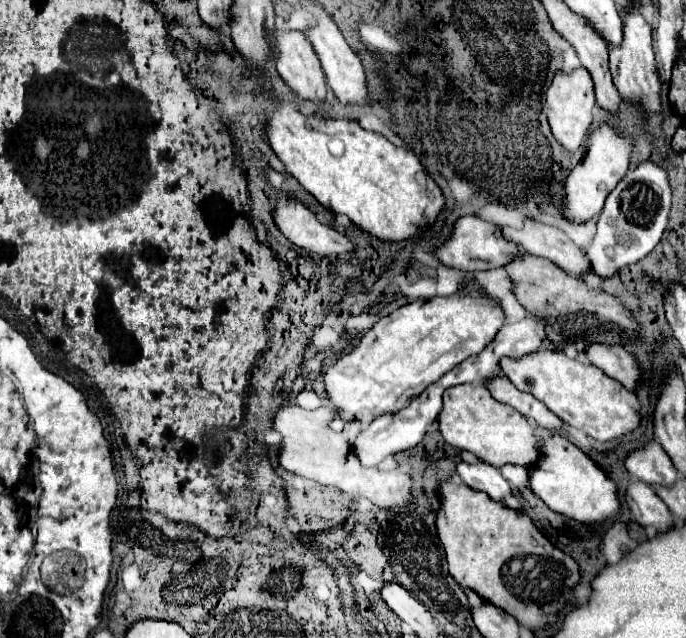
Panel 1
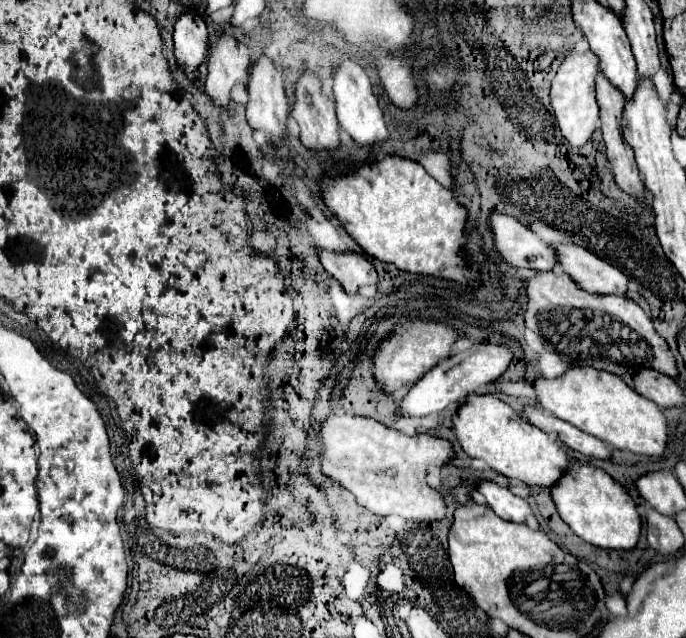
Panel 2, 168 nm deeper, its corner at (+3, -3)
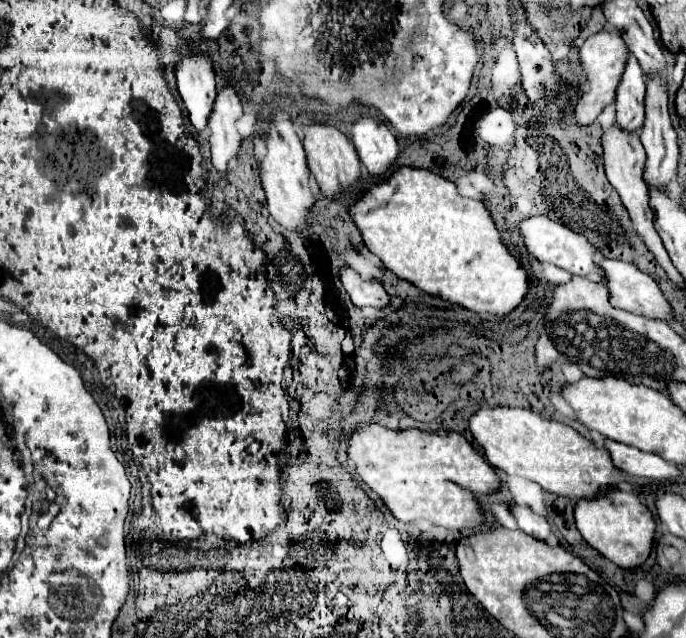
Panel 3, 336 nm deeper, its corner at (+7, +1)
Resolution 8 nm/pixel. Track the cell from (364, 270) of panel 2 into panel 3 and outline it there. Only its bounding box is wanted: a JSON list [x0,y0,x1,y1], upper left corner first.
[340,267,390,309]

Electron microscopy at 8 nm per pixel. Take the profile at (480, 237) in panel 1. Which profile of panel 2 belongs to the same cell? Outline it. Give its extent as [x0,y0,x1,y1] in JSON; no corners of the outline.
[490,215,556,271]

